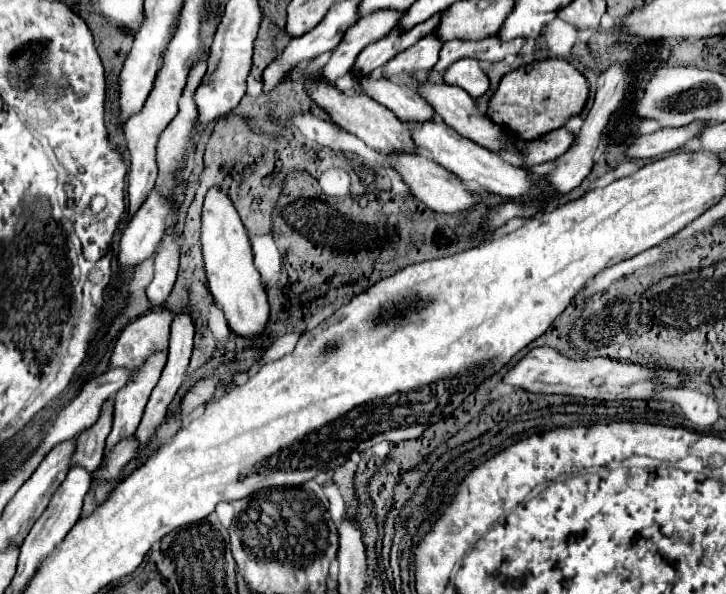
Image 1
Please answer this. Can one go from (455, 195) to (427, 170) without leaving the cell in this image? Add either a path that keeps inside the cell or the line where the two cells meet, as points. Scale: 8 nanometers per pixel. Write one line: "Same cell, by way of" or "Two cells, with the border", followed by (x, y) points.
Same cell, by way of (435, 182)

